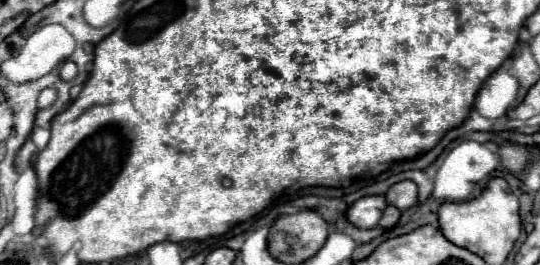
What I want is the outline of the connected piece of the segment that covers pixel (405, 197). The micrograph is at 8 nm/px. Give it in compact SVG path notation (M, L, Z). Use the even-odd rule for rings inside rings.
M399 181L389 187L385 197L389 205L405 211L417 203L417 185L413 181Z

